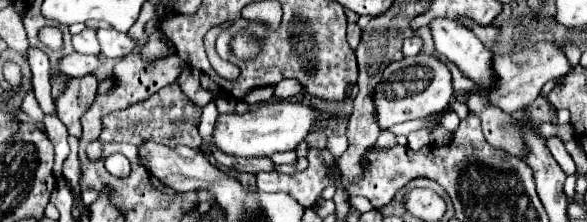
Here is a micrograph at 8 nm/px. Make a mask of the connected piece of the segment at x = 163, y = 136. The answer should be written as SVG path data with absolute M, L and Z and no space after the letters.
M172 82L164 88L160 88L154 96L150 96L144 102L138 102L124 110L106 114L102 118L102 134L94 144L90 144L90 148L86 148L86 154L90 160L96 160L102 154L102 144L128 142L128 144L138 146L138 144L142 144L142 140L154 140L154 142L166 144L166 146L184 144L190 148L198 148L198 144L200 144L198 122L200 122L200 110L190 100L186 100L178 82Z

